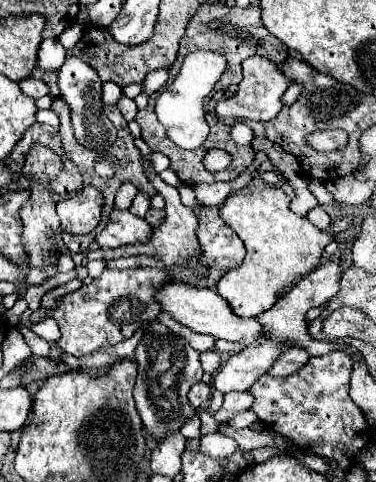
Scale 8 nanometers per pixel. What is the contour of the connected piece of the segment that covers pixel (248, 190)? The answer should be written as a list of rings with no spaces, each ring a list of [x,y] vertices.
[[[257,179],[231,193],[221,207],[223,221],[239,235],[247,249],[245,261],[217,283],[217,293],[237,317],[257,317],[271,309],[291,283],[309,275],[321,263],[323,247],[333,241],[329,233],[317,229],[307,217],[291,211],[293,197],[295,189],[289,181],[269,185]]]

